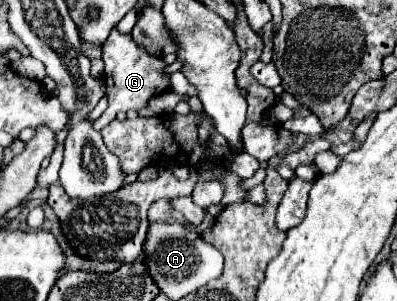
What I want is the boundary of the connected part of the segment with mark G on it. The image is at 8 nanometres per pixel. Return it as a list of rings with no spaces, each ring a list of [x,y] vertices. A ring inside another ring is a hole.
[[[116,28],[110,32],[108,40],[102,46],[102,60],[106,64],[106,98],[108,98],[108,108],[104,114],[94,122],[94,128],[100,132],[104,124],[110,124],[118,112],[128,112],[128,110],[142,110],[146,108],[148,100],[168,92],[170,90],[170,74],[164,74],[166,62],[162,58],[152,56],[144,46],[134,42],[132,34],[122,34]]]

